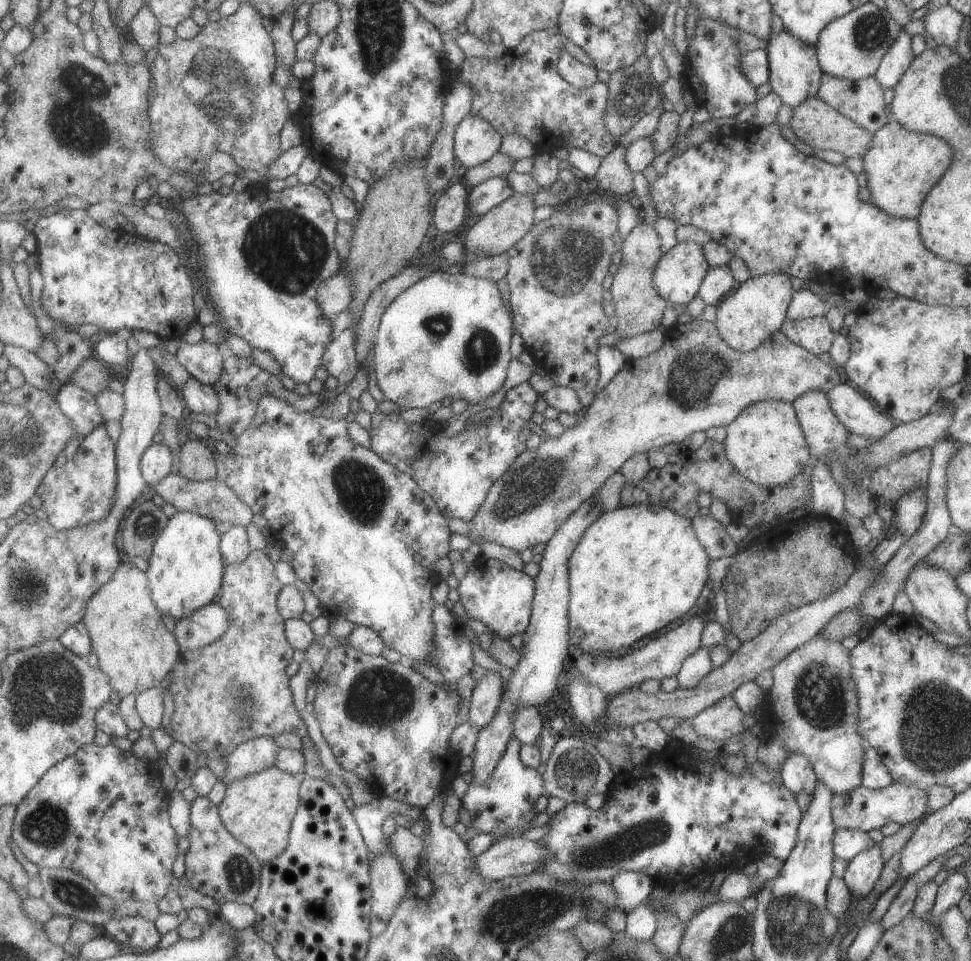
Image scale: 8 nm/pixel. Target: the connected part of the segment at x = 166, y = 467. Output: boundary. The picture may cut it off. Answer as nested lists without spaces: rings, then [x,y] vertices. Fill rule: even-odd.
[[[155,444],[143,458],[144,476],[152,485],[158,485],[174,472],[174,452],[170,445]]]

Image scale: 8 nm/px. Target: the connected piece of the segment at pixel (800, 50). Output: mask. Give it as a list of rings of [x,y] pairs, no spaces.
[[[785,28],[778,34],[772,33],[767,43],[771,90],[791,108],[804,102],[804,99],[816,97],[824,73],[817,59],[816,47],[795,37]]]

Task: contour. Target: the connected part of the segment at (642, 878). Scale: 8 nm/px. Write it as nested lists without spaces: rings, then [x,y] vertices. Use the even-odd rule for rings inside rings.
[[[621,871],[613,879],[613,887],[618,895],[616,906],[629,913],[639,904],[646,903],[654,890],[652,879],[644,873]]]

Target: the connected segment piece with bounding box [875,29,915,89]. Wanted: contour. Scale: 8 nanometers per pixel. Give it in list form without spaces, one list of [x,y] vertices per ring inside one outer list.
[[[902,29],[888,52],[882,57],[875,77],[885,88],[895,88],[905,70],[912,64],[915,54],[912,37]]]

